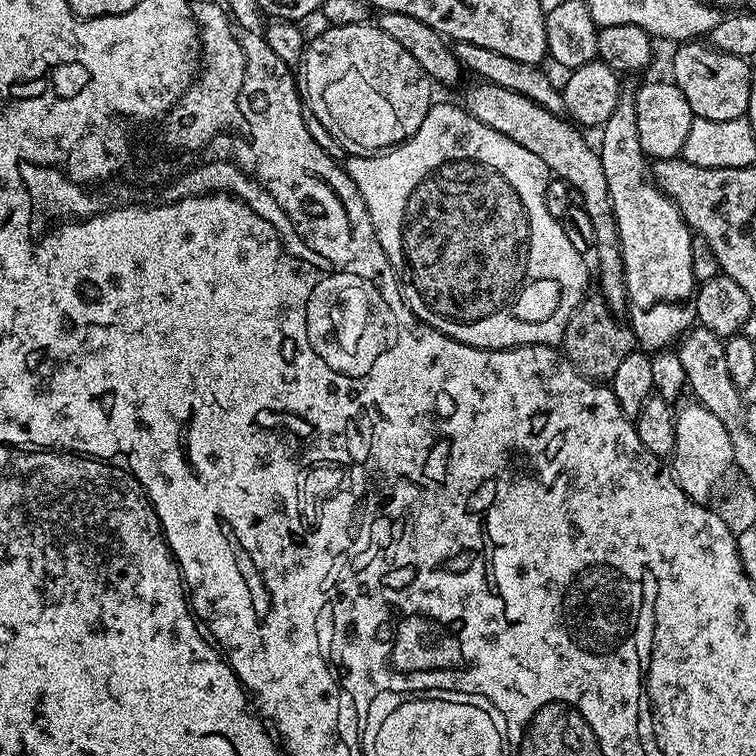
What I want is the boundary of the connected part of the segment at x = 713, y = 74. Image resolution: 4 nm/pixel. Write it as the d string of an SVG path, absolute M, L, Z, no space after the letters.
M684 42L677 48L680 49L672 56L670 79L682 94L686 94L693 117L726 122L747 113L750 82L754 78L748 60L734 58L734 54L722 54L707 42Z

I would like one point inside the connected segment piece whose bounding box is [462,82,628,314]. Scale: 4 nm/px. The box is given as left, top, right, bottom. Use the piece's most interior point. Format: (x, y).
(562, 148)

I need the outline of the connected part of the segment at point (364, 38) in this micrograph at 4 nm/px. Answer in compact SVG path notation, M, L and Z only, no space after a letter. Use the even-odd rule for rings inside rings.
M333 23L325 32L318 33L308 48L306 44L303 60L300 72L298 68L303 103L310 115L318 118L318 122L322 122L322 126L326 126L326 130L345 145L353 144L364 154L380 154L403 144L416 133L418 126L422 126L422 118L426 118L430 107L428 75L418 62L414 62L414 54L408 53L399 42L394 42L394 38L375 23Z

